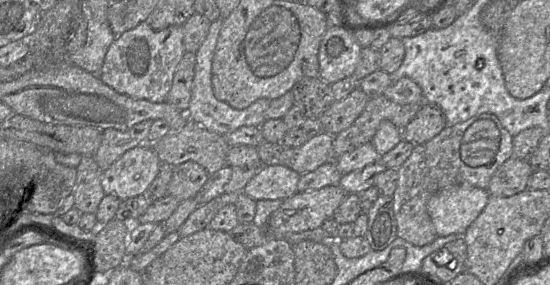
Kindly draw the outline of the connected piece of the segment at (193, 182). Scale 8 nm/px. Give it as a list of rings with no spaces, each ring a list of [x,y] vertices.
[[[192,161],[173,166],[167,194],[179,202],[196,197],[208,180],[208,176],[202,166]]]

